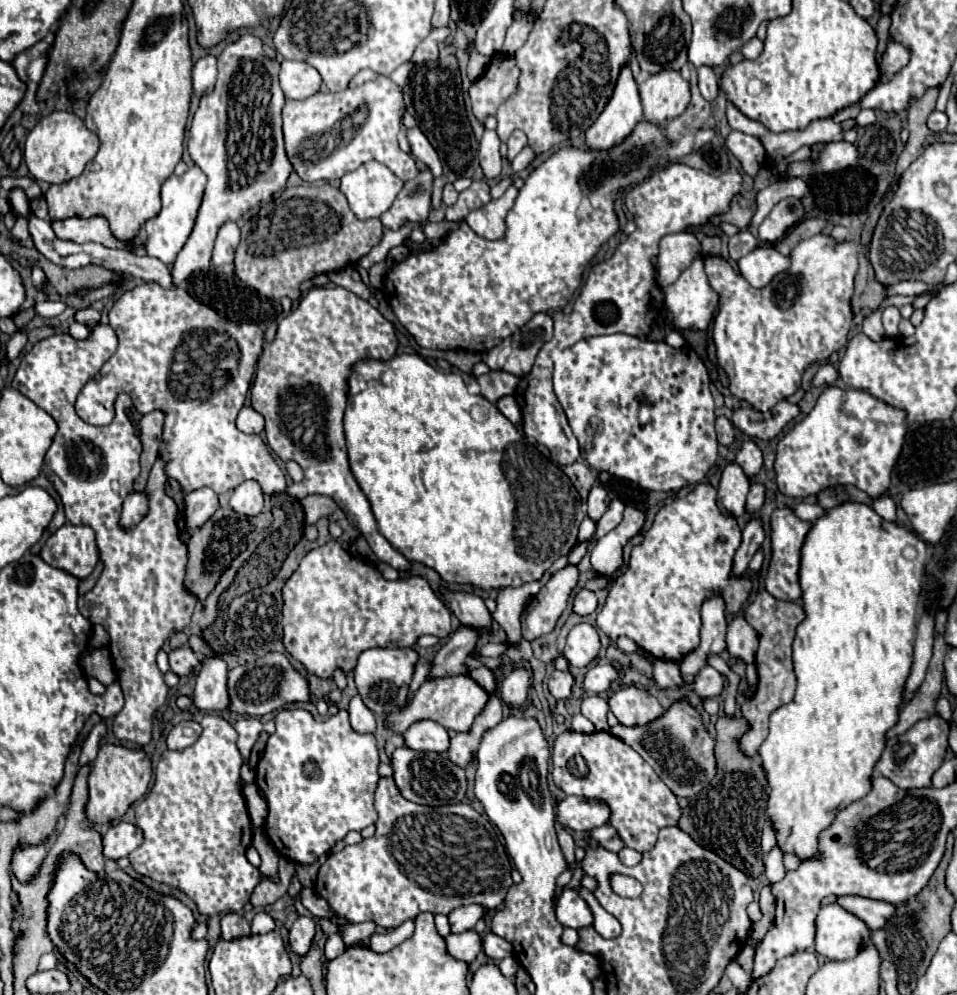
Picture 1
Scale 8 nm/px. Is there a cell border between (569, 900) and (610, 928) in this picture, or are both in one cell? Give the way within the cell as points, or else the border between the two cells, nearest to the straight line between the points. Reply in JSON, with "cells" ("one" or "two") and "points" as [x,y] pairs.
{"cells":"two","points":[[579,890],[580,897],[582,897],[582,899],[586,901],[588,907],[590,907],[590,911],[592,911],[593,926]]}

